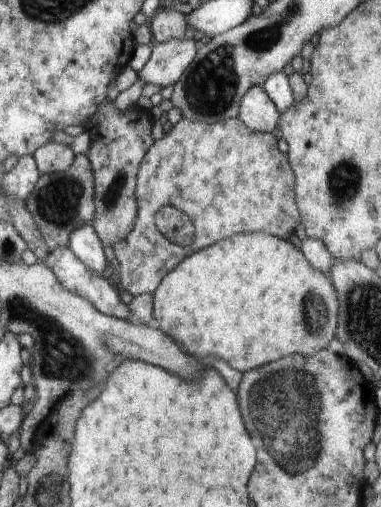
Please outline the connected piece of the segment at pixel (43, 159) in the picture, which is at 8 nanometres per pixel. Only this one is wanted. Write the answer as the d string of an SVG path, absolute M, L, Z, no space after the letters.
M55 141L40 146L33 154L38 172L41 175L68 170L72 166L74 156L75 154L70 147Z

